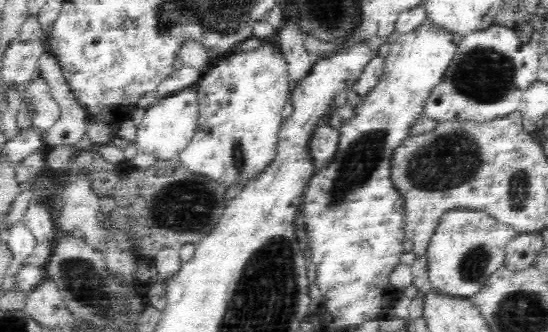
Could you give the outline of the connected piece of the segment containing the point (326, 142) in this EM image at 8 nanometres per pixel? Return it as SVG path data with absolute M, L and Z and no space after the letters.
M320 120L309 133L308 153L314 168L328 165L337 148L339 133L330 128L328 120Z

